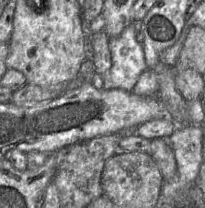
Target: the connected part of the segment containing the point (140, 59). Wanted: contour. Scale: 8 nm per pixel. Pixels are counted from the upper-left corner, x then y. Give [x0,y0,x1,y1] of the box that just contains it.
[92,23,148,91]

